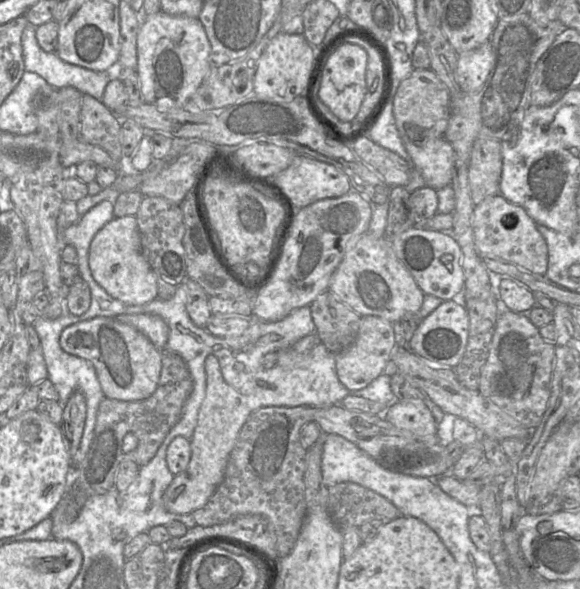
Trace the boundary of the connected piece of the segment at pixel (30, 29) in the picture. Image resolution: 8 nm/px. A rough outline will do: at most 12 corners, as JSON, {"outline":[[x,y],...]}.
{"outline":[[22,33],[25,71],[54,88],[74,87],[102,100],[118,68],[94,71],[63,61]]}

